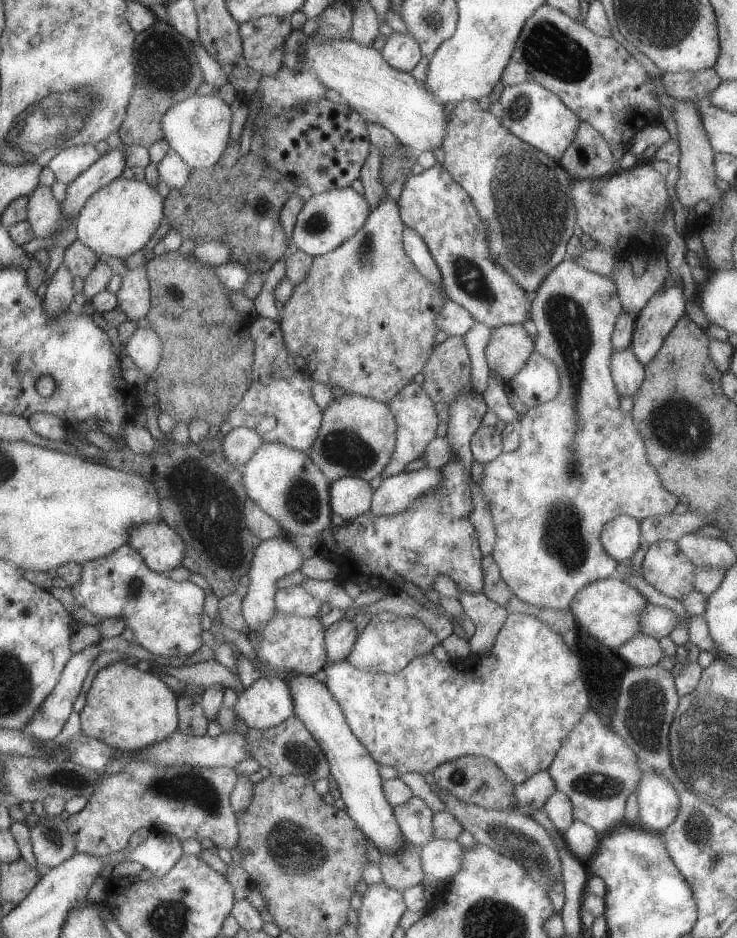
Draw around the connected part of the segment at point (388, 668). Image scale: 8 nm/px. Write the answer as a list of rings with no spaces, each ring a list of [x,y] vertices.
[[[382,612],[372,617],[368,626],[360,632],[347,662],[370,673],[398,673],[414,658],[433,653],[438,644],[438,636],[434,631],[428,630],[419,619]]]

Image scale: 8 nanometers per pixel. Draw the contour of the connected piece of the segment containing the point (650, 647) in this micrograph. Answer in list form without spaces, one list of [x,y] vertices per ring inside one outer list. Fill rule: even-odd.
[[[640,633],[615,651],[623,657],[629,667],[647,668],[658,665],[665,654],[659,640]]]

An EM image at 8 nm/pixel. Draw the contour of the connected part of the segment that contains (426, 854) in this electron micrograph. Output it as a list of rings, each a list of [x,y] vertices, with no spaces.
[[[432,839],[420,848],[421,868],[426,878],[448,882],[461,870],[464,848],[453,839]]]

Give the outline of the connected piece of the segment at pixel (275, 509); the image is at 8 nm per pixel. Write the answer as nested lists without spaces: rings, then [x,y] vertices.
[[[264,441],[250,461],[239,470],[247,496],[274,518],[289,537],[296,537],[297,534],[320,536],[330,527],[333,514],[331,483],[304,451],[281,443]]]

